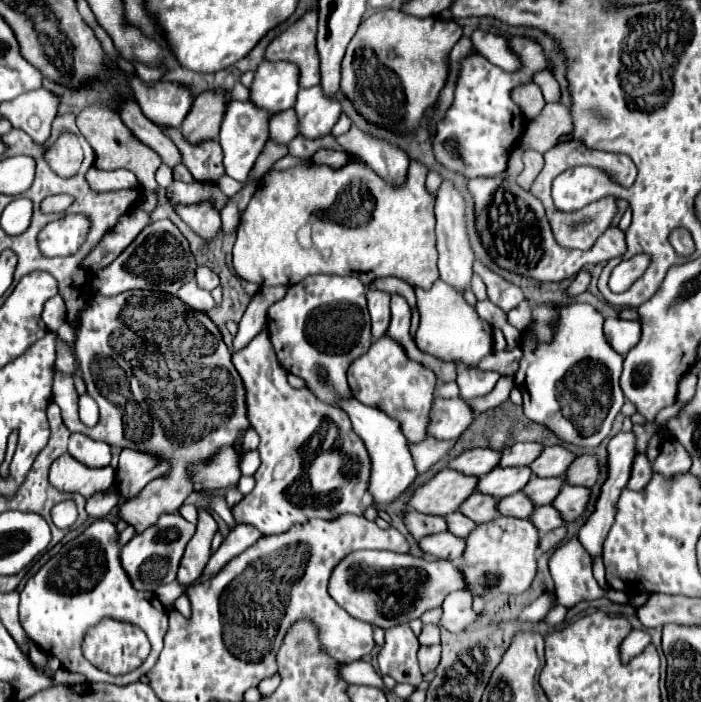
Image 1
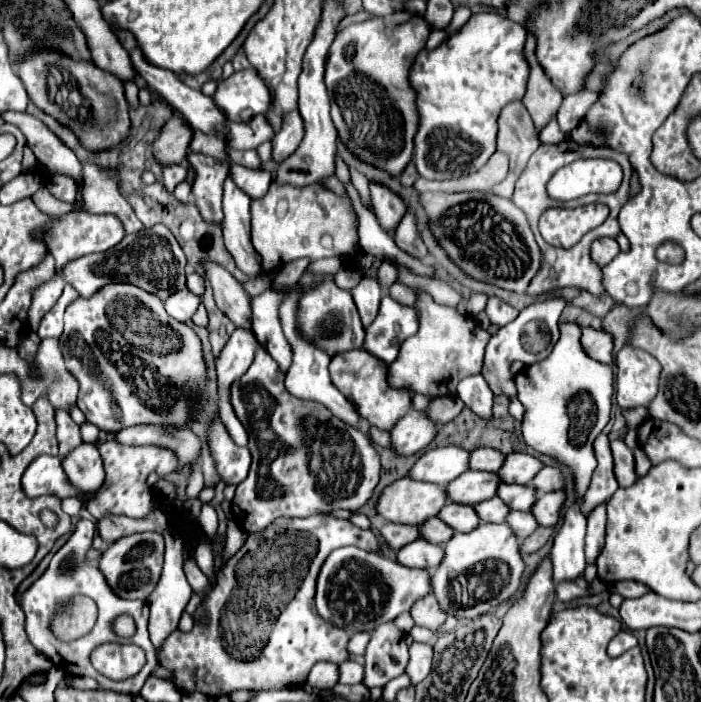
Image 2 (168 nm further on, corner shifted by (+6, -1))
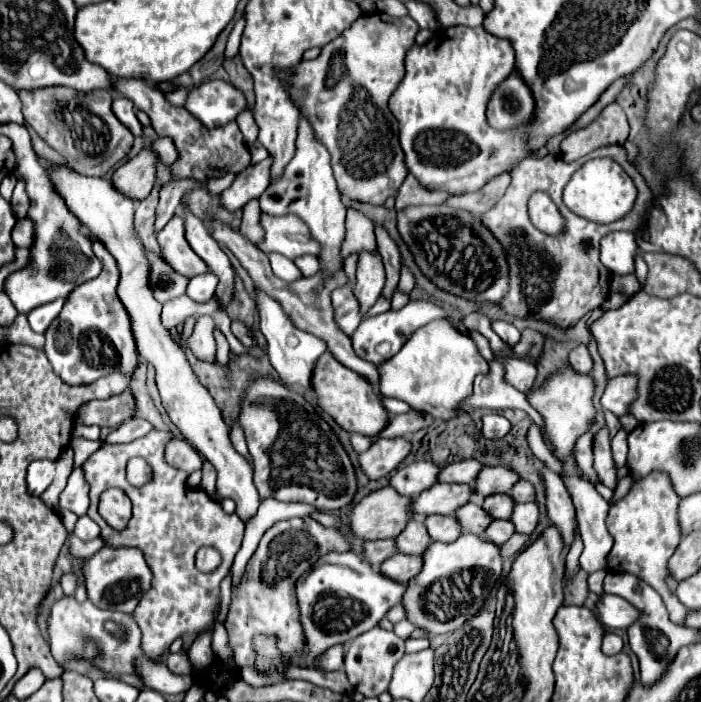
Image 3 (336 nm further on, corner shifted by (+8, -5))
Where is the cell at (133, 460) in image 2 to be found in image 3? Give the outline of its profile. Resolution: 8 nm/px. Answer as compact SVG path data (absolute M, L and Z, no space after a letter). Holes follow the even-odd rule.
M152 429L148 435L126 445L102 443L102 447L82 465L90 486L87 515L101 528L104 543L114 549L138 547L144 551L152 571L152 587L132 613L142 631L140 649L144 657L150 659L168 653L172 641L186 633L198 635L200 631L214 629L214 611L220 605L220 581L230 573L232 559L238 553L244 535L244 523L236 513L224 513L222 505L206 491L190 489L188 473L174 469L164 461L164 447L172 437L170 431ZM132 457L142 457L152 469L152 479L142 487L134 487L126 479L126 463ZM110 487L122 489L132 501L132 519L122 531L112 529L98 513L98 499ZM208 545L222 553L222 565L212 573L200 573L194 565L194 555L200 547Z

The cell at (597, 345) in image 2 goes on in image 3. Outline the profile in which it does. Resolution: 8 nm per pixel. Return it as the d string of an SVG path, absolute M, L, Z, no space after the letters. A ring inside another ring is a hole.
M578 345L570 351L570 367L576 373L588 373L592 369L592 357L584 345Z

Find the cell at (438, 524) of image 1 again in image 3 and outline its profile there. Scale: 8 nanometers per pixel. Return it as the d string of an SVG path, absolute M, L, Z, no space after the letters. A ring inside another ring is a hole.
M380 539L380 541L366 541L362 545L362 559L372 565L372 567L380 567L380 563L384 559L388 559L390 555L396 553L396 545L394 539Z

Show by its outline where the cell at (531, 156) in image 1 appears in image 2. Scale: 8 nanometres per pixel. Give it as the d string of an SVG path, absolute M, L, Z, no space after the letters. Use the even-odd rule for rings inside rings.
M520 101L508 103L498 119L498 151L510 157L510 173L492 191L502 197L512 197L514 183L522 175L530 155L538 149L536 127Z

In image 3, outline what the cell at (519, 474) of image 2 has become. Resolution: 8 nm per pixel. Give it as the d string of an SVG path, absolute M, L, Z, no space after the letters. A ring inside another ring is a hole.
M482 467L472 489L474 489L474 495L488 497L496 493L510 493L516 481L518 481L518 475L508 467Z

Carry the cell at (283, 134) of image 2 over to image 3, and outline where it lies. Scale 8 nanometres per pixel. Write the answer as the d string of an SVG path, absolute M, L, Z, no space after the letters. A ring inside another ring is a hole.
M264 159L256 165L248 165L244 171L240 171L234 179L234 183L220 193L220 205L234 213L242 209L250 199L258 199L266 187L268 187L268 173L270 173L272 159Z

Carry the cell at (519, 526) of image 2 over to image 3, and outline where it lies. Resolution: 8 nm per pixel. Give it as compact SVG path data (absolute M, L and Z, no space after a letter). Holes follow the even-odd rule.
M492 521L488 531L484 531L484 539L492 541L496 545L506 543L512 535L514 535L514 527L510 521Z

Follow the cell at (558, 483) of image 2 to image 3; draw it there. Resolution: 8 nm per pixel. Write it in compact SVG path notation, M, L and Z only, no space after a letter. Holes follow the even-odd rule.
M518 481L512 491L510 491L512 501L524 503L524 501L534 501L534 487L528 481Z

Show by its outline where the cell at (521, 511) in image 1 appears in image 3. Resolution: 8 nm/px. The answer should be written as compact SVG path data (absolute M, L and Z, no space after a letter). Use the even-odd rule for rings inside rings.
M470 501L464 507L460 507L454 513L454 517L460 523L462 533L474 533L474 535L482 535L484 529L492 523L490 515L476 501Z

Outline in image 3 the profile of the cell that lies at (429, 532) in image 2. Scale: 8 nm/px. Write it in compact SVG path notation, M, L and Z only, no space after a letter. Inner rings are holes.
M408 521L408 527L396 537L396 551L404 555L422 555L426 547L430 545L430 535L426 533L424 523L420 521Z

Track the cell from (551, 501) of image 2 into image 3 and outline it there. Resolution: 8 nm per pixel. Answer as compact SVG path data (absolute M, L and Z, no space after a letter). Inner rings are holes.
M536 503L516 505L510 515L510 523L516 527L516 533L530 535L538 523L538 505Z

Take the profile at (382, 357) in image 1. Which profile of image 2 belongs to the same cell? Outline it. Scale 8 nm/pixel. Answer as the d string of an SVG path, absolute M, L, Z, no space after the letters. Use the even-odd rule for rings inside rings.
M352 349L352 351L340 353L330 361L330 377L336 389L342 391L342 395L356 405L362 419L366 419L370 425L378 429L390 431L390 427L394 427L394 423L398 423L398 419L402 419L402 415L410 411L412 393L406 391L406 387L400 387L400 389L390 387L386 379L386 369L388 369L388 363L380 361L378 357L370 355L364 349Z

